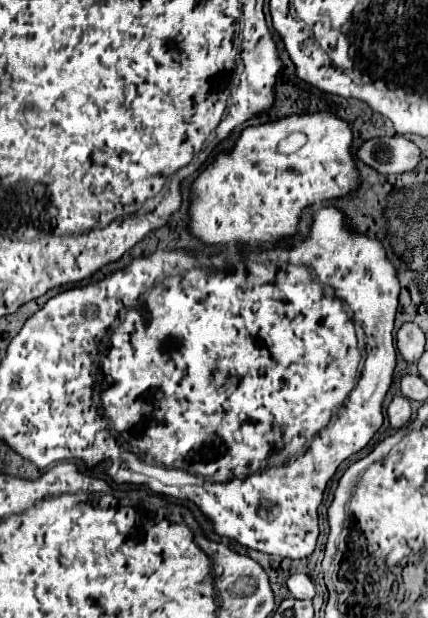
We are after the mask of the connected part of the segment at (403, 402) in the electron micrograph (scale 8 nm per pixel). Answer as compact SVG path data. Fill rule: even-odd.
M394 397L390 407L388 407L388 419L390 419L390 427L392 429L400 429L408 423L412 411L410 411L410 401L406 397Z

